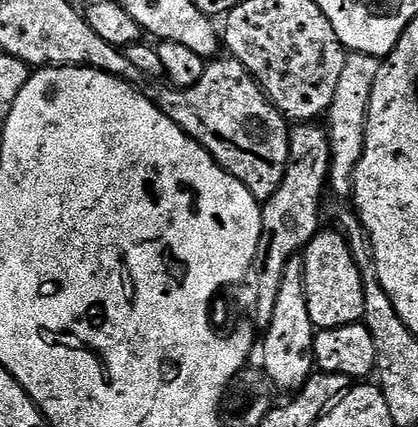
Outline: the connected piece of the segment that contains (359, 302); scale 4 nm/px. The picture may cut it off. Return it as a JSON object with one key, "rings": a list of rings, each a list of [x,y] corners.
{"rings":[[[332,227],[321,228],[303,249],[306,308],[310,311],[312,324],[322,330],[363,322],[366,307],[364,280],[343,233]]]}

